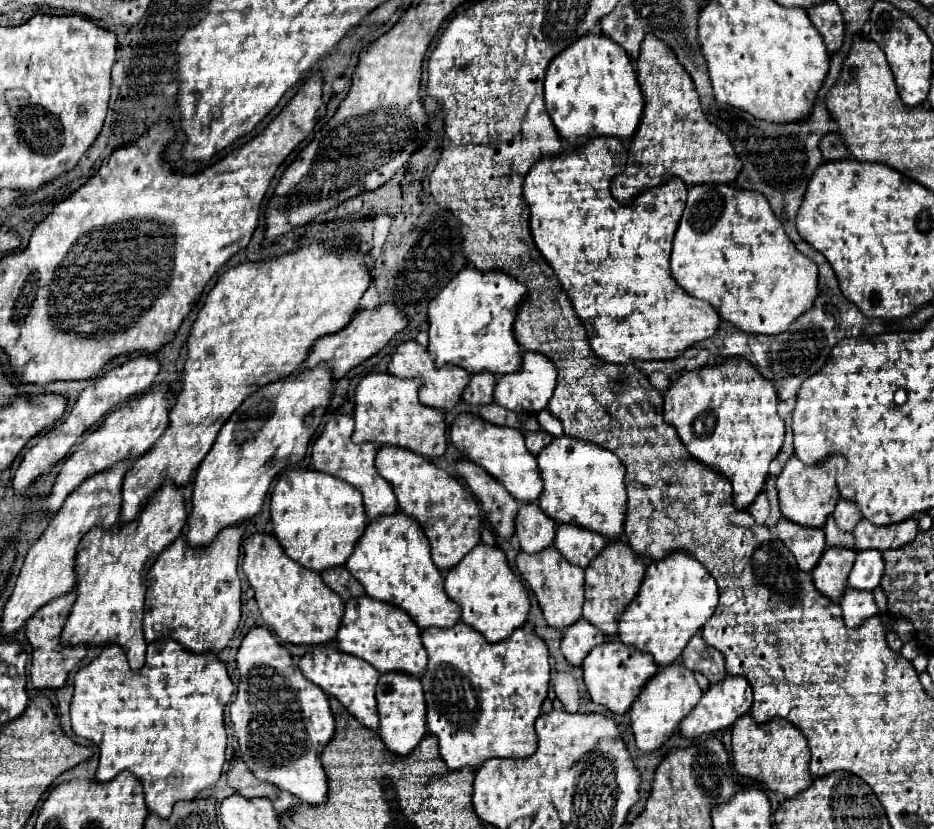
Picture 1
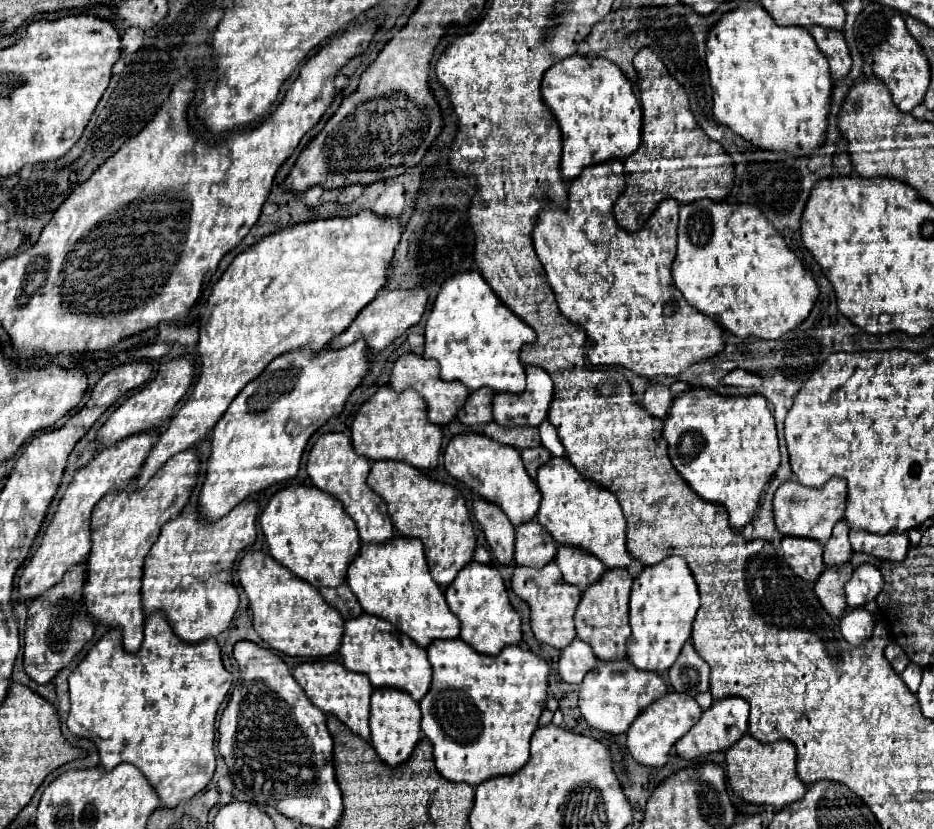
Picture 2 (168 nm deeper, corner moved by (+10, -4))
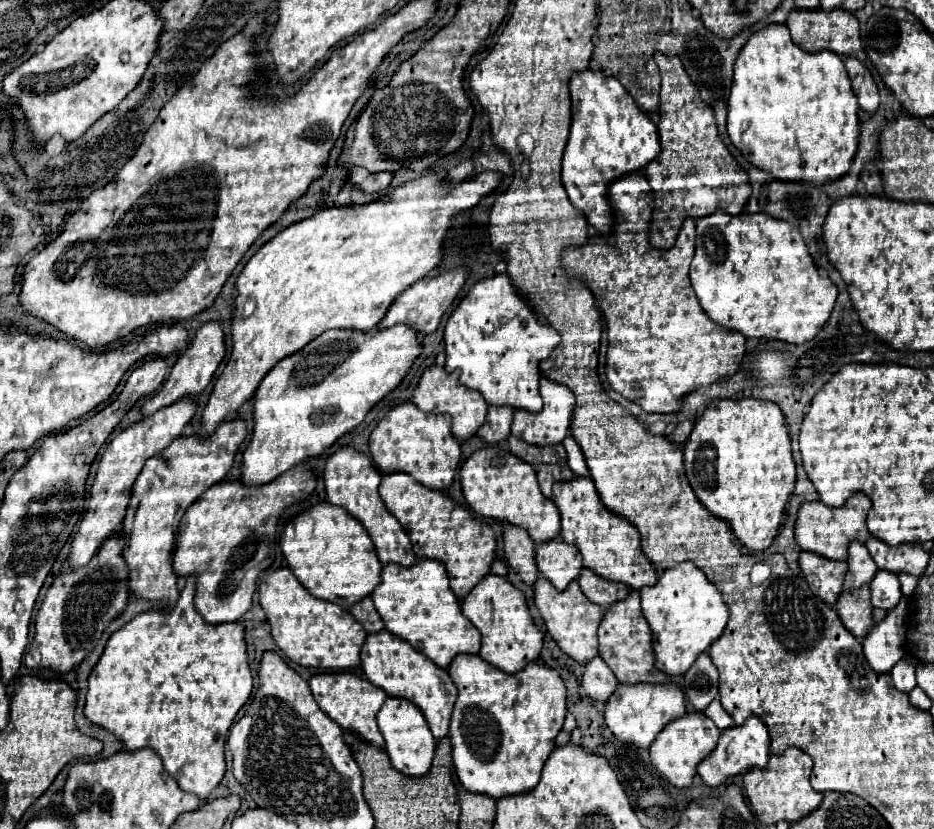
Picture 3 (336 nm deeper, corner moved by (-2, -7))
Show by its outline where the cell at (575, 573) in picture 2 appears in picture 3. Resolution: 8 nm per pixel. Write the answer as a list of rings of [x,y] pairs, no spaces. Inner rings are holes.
[[[583,568],[583,570],[581,570],[579,586],[581,586],[581,590],[585,592],[585,596],[587,596],[591,602],[595,602],[595,604],[599,604],[599,606],[603,606],[603,608],[607,608],[607,606],[611,606],[613,602],[625,598],[625,594],[627,594],[627,590],[629,590],[629,588],[623,586],[621,582],[617,584],[617,582],[611,582],[611,580],[605,580],[605,578],[593,574],[593,570],[589,570],[589,568]]]

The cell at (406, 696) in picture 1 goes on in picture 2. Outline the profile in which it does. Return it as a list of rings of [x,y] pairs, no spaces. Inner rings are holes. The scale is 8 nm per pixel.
[[[381,687],[381,689],[373,691],[371,717],[369,717],[371,745],[377,751],[377,755],[381,757],[381,761],[385,761],[391,767],[405,763],[411,757],[411,753],[419,741],[419,733],[421,733],[419,723],[421,723],[419,703],[413,701],[409,693],[399,691],[399,689],[389,689],[389,687]]]

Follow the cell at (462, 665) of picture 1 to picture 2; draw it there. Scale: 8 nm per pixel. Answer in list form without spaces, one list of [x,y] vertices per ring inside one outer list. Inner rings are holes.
[[[461,639],[433,641],[427,649],[427,655],[433,667],[433,683],[419,707],[423,713],[421,729],[433,743],[437,771],[447,781],[469,783],[471,787],[477,787],[493,777],[517,773],[529,761],[529,741],[539,727],[541,713],[547,707],[547,661],[519,645],[505,647],[495,657],[481,655],[467,643],[461,643]]]

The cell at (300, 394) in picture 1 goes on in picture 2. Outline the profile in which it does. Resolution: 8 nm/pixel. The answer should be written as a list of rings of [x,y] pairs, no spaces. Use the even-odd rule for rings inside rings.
[[[365,341],[351,343],[343,349],[321,349],[321,351],[289,351],[289,355],[279,355],[265,367],[265,371],[241,389],[237,399],[229,405],[225,415],[213,429],[213,451],[207,463],[207,475],[199,497],[199,511],[205,521],[217,521],[237,507],[243,499],[265,487],[293,479],[301,465],[301,455],[305,451],[311,435],[325,425],[331,417],[343,413],[347,397],[355,387],[361,385],[363,377],[371,369],[371,353]]]

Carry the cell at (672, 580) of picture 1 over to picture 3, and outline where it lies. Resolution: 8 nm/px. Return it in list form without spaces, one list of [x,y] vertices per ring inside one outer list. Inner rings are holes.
[[[681,562],[665,570],[655,586],[641,588],[641,608],[653,632],[655,666],[667,676],[685,674],[695,658],[719,638],[729,618],[721,594],[693,562]]]

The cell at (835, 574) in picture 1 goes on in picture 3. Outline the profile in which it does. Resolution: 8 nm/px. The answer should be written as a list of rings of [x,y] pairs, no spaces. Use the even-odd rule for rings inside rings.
[[[863,584],[857,590],[841,592],[835,608],[841,622],[855,638],[863,638],[873,626],[873,620],[871,620],[873,606],[869,602],[869,584]]]

